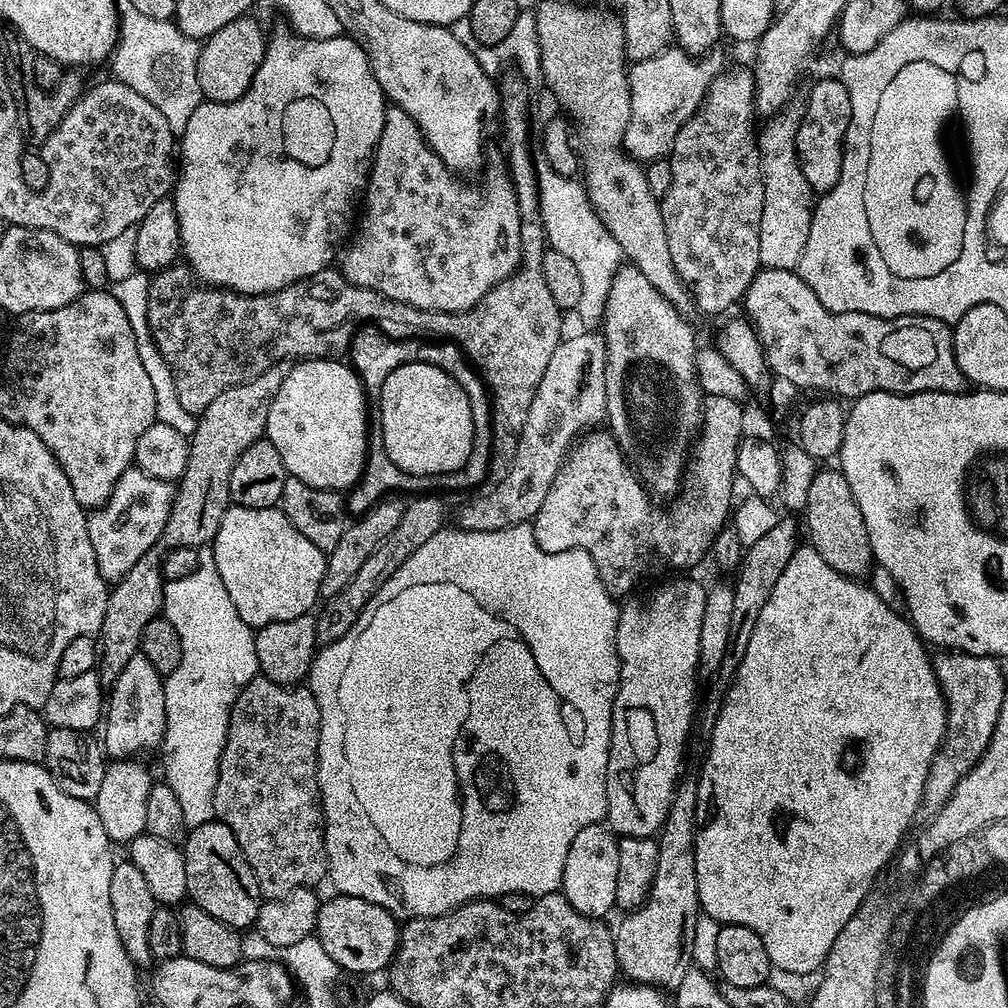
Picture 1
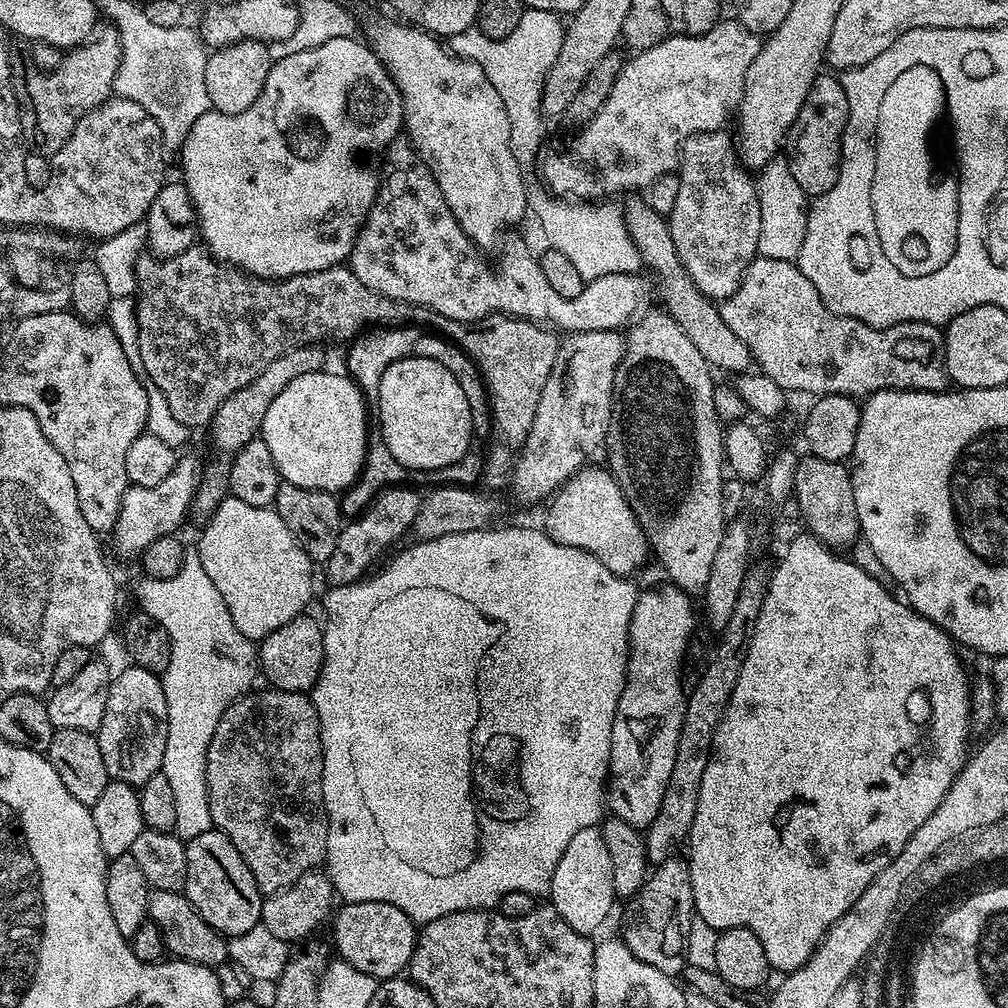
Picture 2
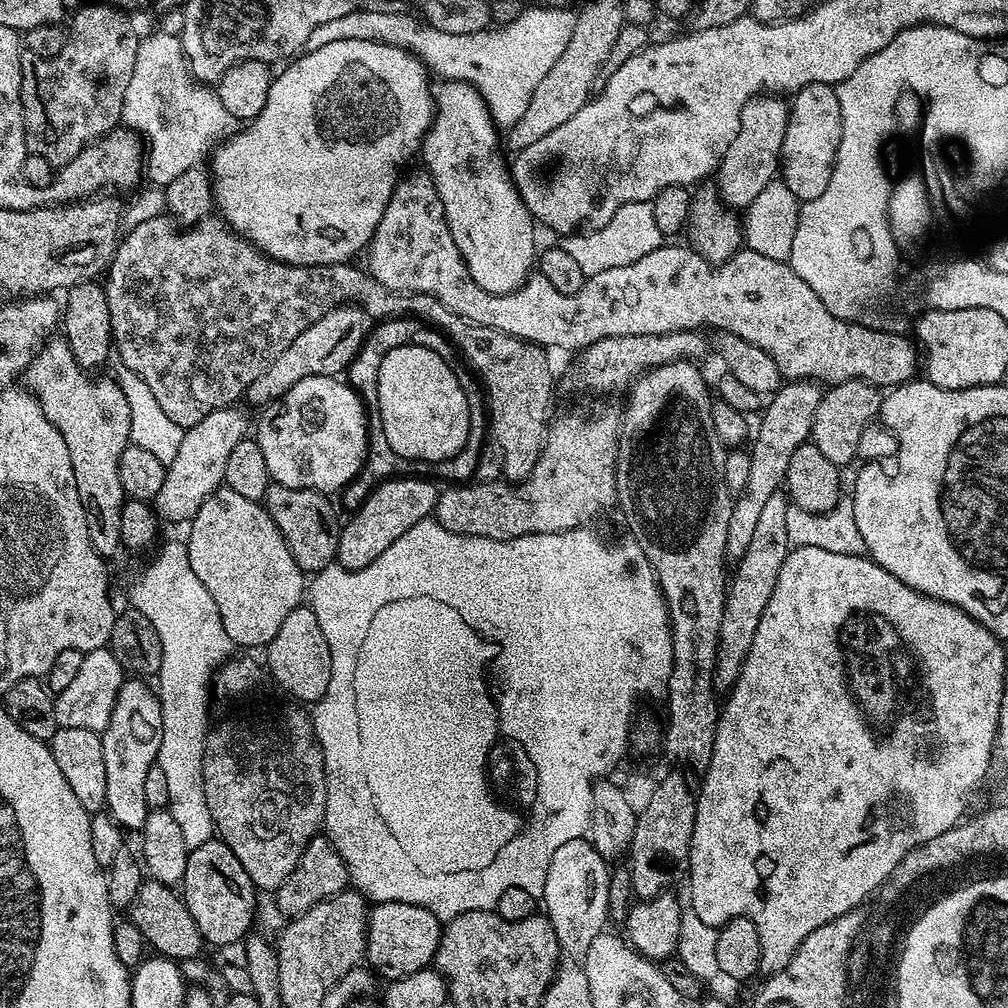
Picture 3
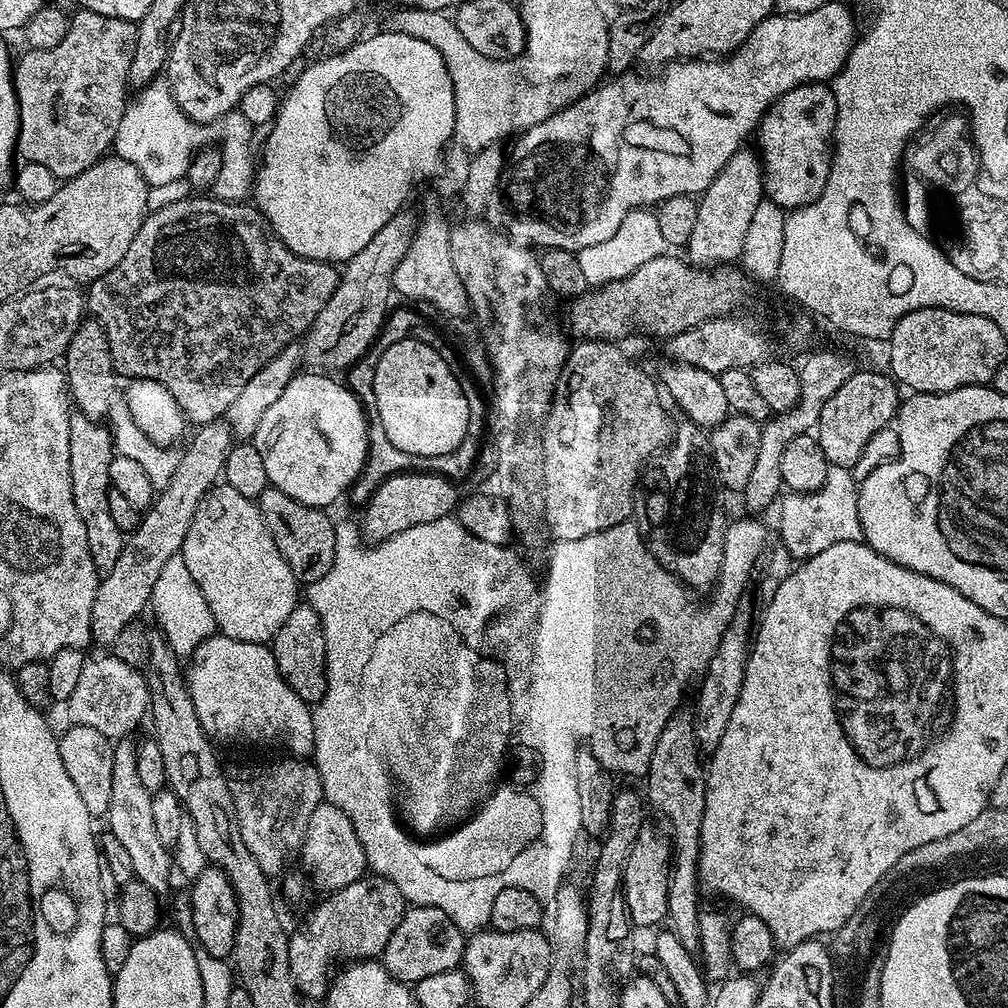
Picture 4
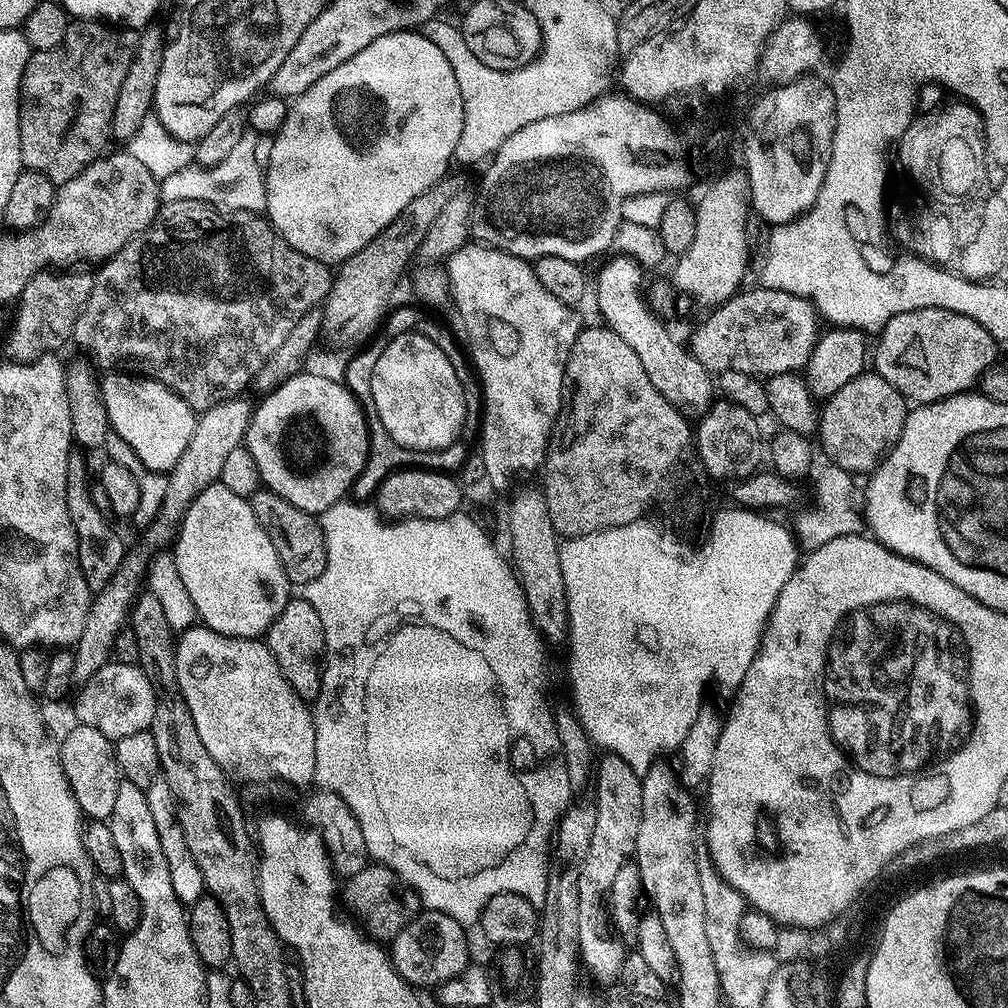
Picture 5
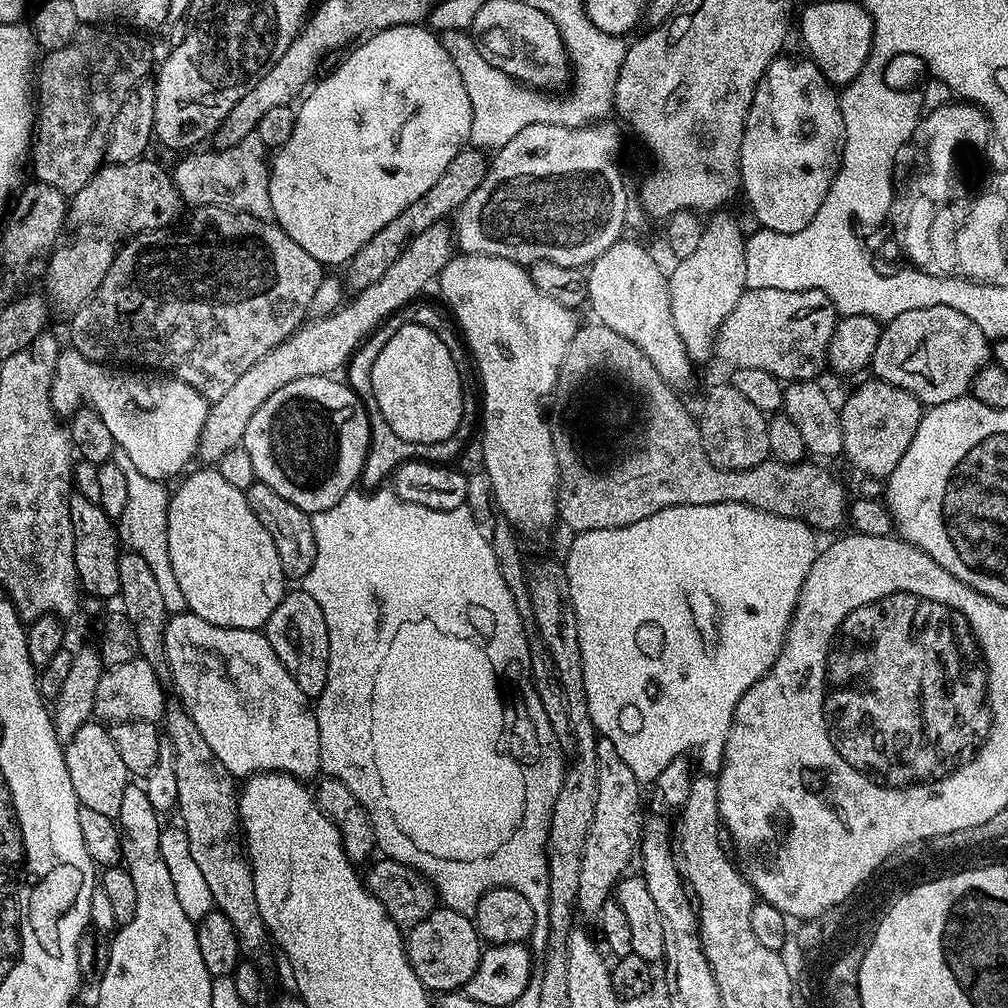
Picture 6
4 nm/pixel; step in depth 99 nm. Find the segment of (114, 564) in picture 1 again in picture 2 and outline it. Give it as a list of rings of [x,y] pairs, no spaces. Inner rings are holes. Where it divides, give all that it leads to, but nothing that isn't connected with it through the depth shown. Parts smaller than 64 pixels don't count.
[[[181,455],[174,471],[165,480],[158,482],[158,486],[134,484],[125,490],[116,524],[110,531],[113,546],[122,555],[136,558],[148,548],[150,542],[173,535],[184,516],[186,520],[189,515],[201,471],[202,460],[196,456]]]

